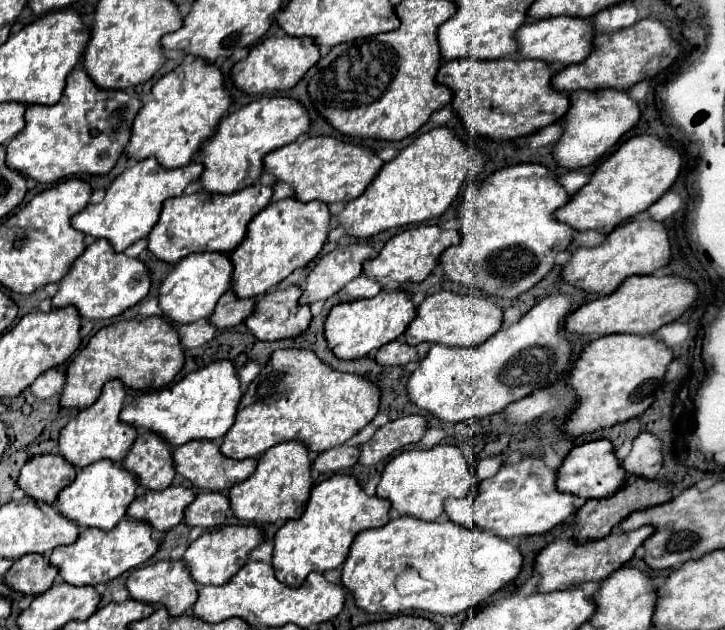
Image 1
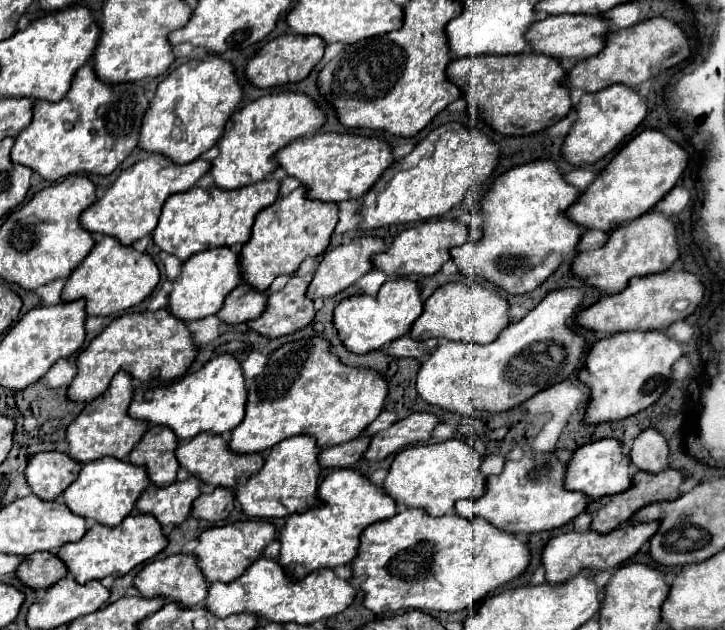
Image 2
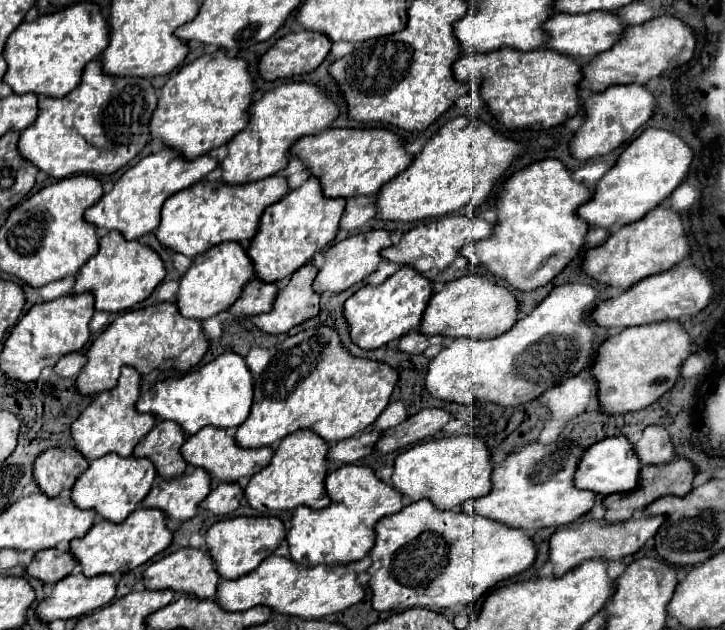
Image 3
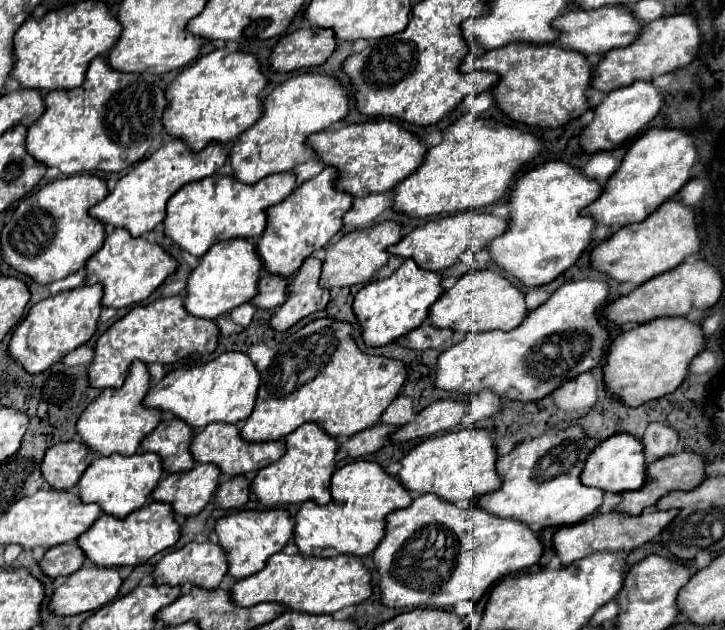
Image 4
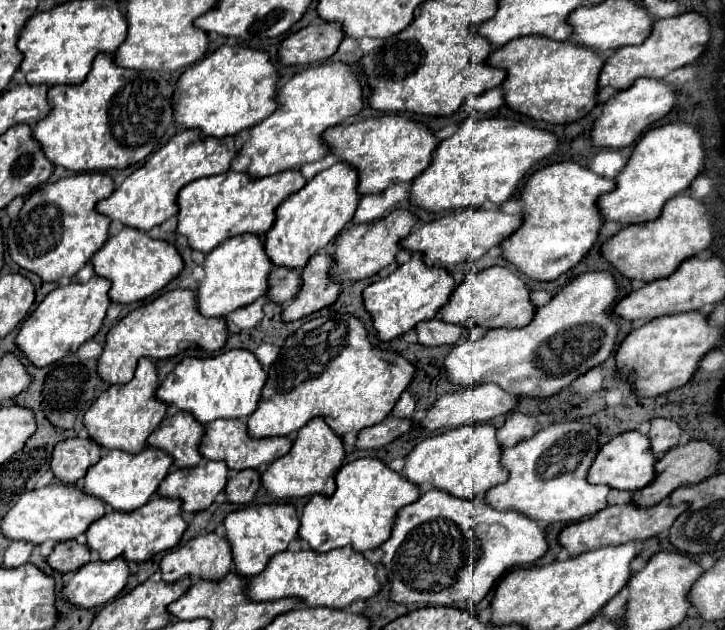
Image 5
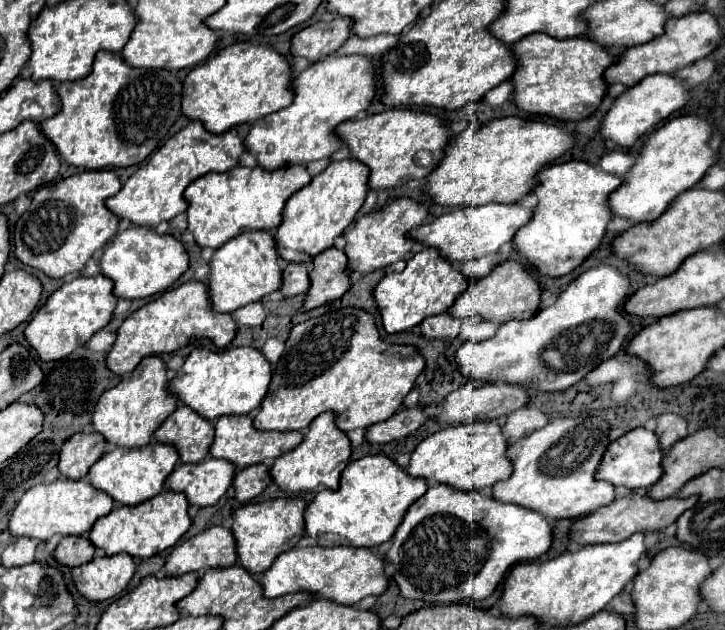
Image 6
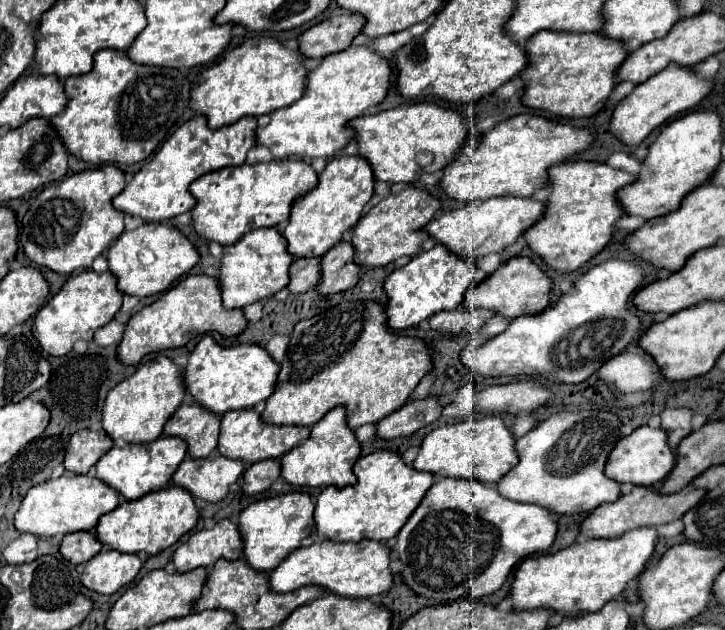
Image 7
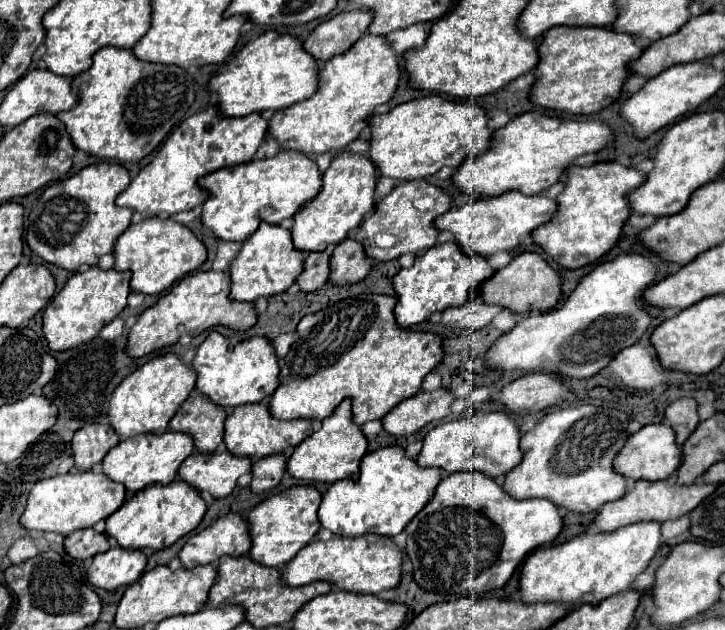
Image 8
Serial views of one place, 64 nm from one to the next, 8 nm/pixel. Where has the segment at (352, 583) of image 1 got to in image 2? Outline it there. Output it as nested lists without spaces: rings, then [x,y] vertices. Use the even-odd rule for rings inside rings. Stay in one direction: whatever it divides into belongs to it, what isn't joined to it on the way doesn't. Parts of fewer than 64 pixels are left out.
[[[406,508],[386,522],[368,526],[360,536],[356,558],[350,562],[352,578],[362,578],[360,588],[364,592],[364,606],[376,614],[398,610],[440,610],[458,612],[484,600],[502,584],[518,578],[528,562],[528,546],[514,534],[502,532],[486,520],[466,520],[454,514],[432,518],[424,516],[416,508]]]

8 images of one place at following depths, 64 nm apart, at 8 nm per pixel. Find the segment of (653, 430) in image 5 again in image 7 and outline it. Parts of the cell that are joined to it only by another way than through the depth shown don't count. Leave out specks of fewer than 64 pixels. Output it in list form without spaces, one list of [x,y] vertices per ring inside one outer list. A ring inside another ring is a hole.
[[[668,408],[660,414],[660,418],[660,428],[666,430],[670,448],[676,448],[676,444],[692,432],[692,412],[688,408]]]

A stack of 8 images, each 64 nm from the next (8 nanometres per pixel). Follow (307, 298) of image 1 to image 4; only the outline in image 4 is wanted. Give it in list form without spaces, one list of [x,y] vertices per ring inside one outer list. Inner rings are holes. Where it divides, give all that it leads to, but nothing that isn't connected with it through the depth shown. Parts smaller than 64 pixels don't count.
[[[382,222],[378,226],[366,230],[354,230],[344,234],[336,244],[326,248],[326,260],[322,264],[320,286],[322,288],[344,288],[368,282],[386,262],[388,262],[388,246],[400,240],[400,224],[398,222]]]

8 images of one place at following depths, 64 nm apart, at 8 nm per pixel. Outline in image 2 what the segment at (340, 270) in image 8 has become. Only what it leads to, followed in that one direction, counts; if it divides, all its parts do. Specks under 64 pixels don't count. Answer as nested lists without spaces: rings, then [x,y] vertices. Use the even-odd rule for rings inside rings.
[[[292,276],[280,292],[268,296],[266,310],[246,324],[264,338],[280,338],[308,326],[314,318],[314,302],[306,298],[306,288],[306,278]]]

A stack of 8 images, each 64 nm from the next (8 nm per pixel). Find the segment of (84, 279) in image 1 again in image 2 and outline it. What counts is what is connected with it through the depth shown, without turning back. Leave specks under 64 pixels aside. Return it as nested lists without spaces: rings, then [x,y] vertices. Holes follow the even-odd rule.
[[[102,236],[90,254],[76,266],[62,288],[62,302],[82,300],[86,302],[88,316],[114,316],[136,304],[140,304],[160,280],[158,266],[148,254],[134,252],[130,246],[122,246],[116,238]]]

